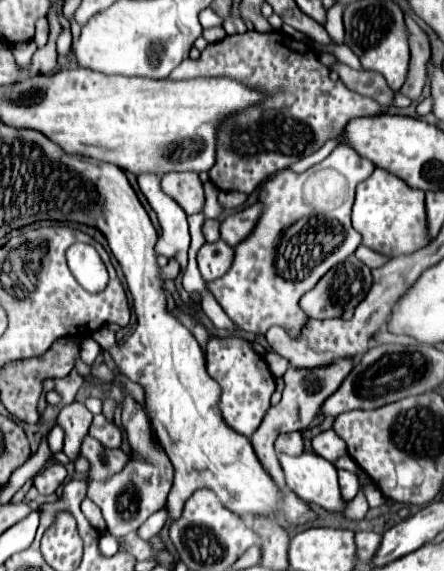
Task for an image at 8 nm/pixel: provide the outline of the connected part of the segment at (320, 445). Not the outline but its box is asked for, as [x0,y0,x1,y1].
[313,433,347,463]

